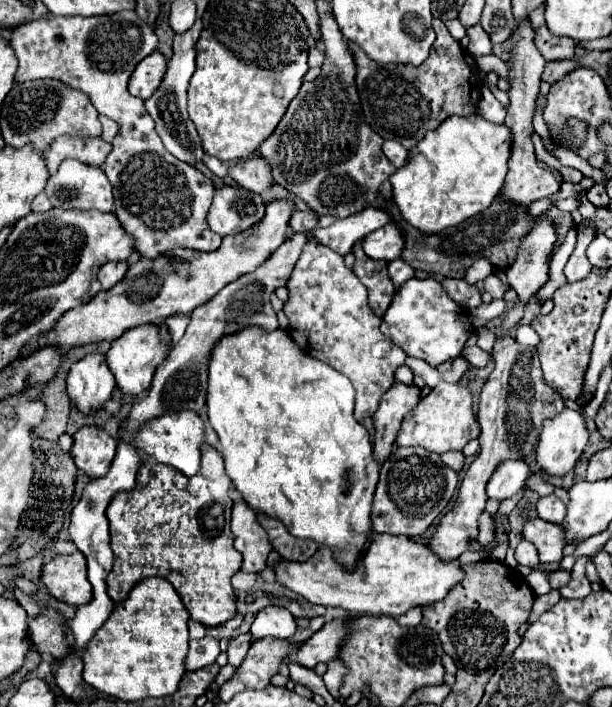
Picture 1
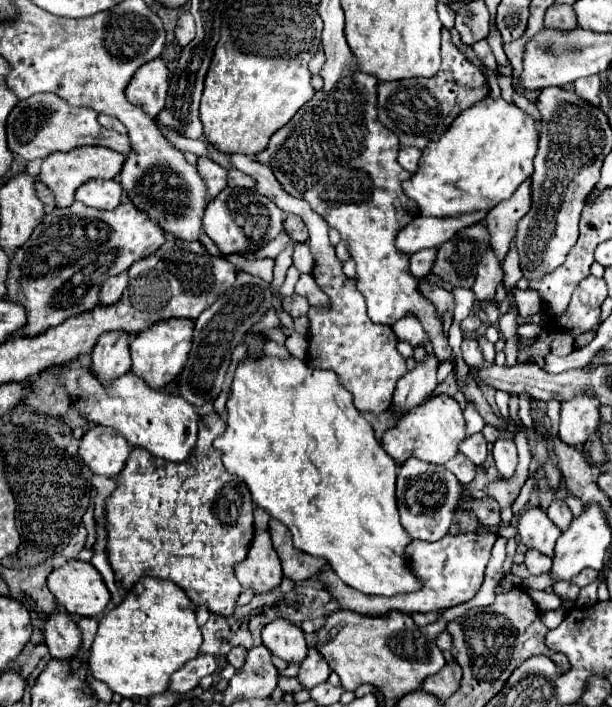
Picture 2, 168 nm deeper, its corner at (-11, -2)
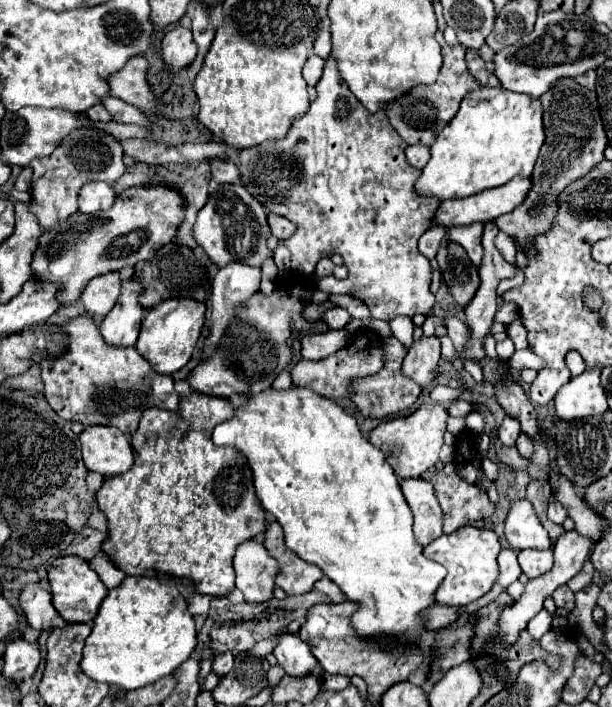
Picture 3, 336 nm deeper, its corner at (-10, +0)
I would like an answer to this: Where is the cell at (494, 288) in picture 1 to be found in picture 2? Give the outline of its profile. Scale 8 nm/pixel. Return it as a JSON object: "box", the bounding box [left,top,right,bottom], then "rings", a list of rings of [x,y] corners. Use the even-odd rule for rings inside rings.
{"box":[472,249,502,301],"rings":[[[486,249],[484,257],[480,259],[480,265],[478,265],[476,283],[472,287],[476,301],[484,301],[484,299],[494,297],[500,281],[502,281],[502,267],[500,267],[498,259],[494,257],[494,253],[490,249]]]}

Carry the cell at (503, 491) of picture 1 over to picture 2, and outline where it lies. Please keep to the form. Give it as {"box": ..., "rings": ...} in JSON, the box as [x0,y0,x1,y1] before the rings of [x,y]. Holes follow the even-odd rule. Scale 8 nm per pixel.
{"box":[492,437,518,479],"rings":[[[498,437],[498,441],[494,443],[492,451],[494,451],[494,461],[496,461],[498,471],[502,473],[504,479],[510,479],[514,475],[516,463],[518,463],[514,441],[506,439],[506,437]]]}

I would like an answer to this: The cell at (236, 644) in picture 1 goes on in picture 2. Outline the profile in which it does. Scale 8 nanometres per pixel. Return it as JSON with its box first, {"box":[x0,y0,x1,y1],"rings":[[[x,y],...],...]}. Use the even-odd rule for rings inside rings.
{"box":[226,647,246,669],"rings":[[[234,647],[234,649],[232,649],[228,655],[226,655],[226,661],[228,661],[232,667],[240,669],[240,667],[242,667],[242,663],[244,663],[244,657],[246,657],[246,649]]]}

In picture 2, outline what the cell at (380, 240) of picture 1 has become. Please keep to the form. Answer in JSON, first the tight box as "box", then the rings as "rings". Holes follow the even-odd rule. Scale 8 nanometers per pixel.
{"box":[396,95,538,255],"rings":[[[488,95],[480,105],[472,105],[460,113],[448,131],[424,149],[418,171],[402,185],[404,193],[418,203],[422,217],[416,217],[398,233],[396,247],[412,255],[420,249],[442,245],[452,233],[458,233],[464,225],[472,225],[472,221],[484,221],[486,213],[472,211],[490,211],[500,201],[512,197],[516,187],[532,177],[538,135],[536,121],[502,97],[492,99]]]}

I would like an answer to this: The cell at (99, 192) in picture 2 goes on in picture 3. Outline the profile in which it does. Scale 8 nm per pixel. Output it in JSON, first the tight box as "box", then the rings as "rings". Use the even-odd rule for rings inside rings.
{"box":[79,181,117,213],"rings":[[[103,181],[87,183],[79,191],[79,211],[95,213],[101,209],[111,209],[115,199],[117,199],[117,193],[111,189],[109,183],[103,183]]]}

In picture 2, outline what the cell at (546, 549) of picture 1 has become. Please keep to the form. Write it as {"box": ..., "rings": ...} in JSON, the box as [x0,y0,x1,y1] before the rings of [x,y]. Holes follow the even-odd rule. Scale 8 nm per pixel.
{"box":[518,507,560,557],"rings":[[[540,507],[526,509],[518,517],[518,537],[528,549],[536,549],[548,557],[554,555],[554,543],[560,537],[560,529],[548,519]]]}

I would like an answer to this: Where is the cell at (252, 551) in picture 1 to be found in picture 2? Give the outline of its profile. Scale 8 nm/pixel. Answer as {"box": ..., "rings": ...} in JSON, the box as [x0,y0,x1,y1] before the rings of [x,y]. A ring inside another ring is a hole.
{"box":[234,529,282,593],"rings":[[[256,529],[256,537],[252,541],[252,547],[248,551],[248,557],[242,561],[242,563],[236,563],[234,565],[234,573],[240,581],[240,585],[244,589],[252,589],[254,593],[268,593],[272,589],[276,589],[282,581],[282,569],[280,569],[280,559],[272,547],[272,541],[270,541],[270,535],[268,531],[260,531]]]}

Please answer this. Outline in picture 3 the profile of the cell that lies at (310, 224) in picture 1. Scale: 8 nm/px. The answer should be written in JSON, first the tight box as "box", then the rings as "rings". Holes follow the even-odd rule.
{"box":[269,213,295,239],"rings":[[[269,213],[269,227],[277,239],[289,239],[295,233],[295,223],[291,223],[287,217],[281,217],[275,213]]]}

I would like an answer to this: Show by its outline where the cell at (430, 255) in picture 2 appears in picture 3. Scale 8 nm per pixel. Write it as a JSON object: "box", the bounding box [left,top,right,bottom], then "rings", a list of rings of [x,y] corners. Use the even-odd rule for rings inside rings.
{"box":[419,227,447,261],"rings":[[[429,227],[429,229],[423,233],[423,237],[419,239],[419,251],[421,251],[429,261],[437,257],[437,251],[439,251],[439,247],[441,247],[441,241],[443,241],[445,233],[447,233],[447,231],[445,231],[443,227]]]}

